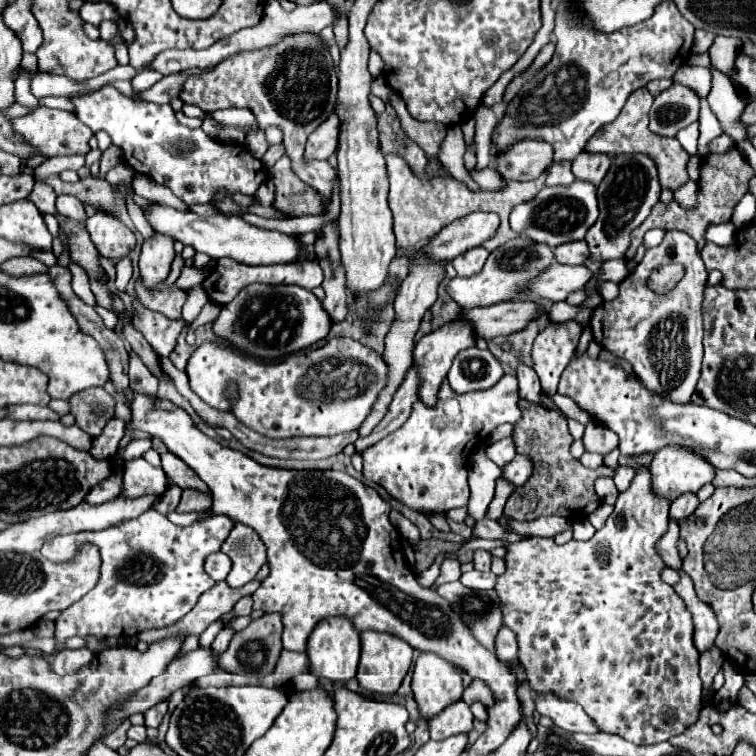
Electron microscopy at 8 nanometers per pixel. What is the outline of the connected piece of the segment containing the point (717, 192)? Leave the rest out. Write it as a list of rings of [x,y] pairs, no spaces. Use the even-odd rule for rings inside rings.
[[[732,146],[728,152],[722,152],[722,154],[708,154],[702,162],[700,162],[700,180],[698,180],[698,200],[696,200],[696,206],[694,208],[682,208],[676,200],[672,200],[670,204],[664,204],[664,202],[658,202],[650,216],[636,228],[632,230],[632,242],[630,242],[630,248],[626,252],[626,258],[632,260],[638,246],[642,244],[642,236],[646,234],[646,230],[650,228],[678,228],[678,230],[684,230],[688,232],[696,242],[698,246],[702,248],[704,246],[704,230],[708,224],[712,222],[728,222],[732,218],[732,212],[734,212],[734,206],[740,202],[740,198],[748,192],[748,180],[754,176],[750,164],[744,160],[744,156],[740,154],[740,150],[736,146]]]

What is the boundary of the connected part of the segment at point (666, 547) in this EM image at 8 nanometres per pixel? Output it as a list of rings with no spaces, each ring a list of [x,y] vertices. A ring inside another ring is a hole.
[[[670,518],[668,532],[656,542],[656,550],[660,552],[660,558],[664,560],[664,564],[674,570],[678,570],[682,566],[682,560],[676,550],[676,540],[678,540],[678,524]]]

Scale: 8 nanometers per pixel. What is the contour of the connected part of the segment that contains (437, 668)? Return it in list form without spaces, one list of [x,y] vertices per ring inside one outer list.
[[[422,652],[416,658],[412,674],[412,692],[426,720],[436,716],[448,704],[462,698],[464,684],[456,668],[434,652]]]

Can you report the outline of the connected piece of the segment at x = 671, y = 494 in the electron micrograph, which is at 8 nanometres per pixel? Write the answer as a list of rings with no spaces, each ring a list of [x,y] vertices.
[[[670,444],[654,454],[650,464],[652,488],[674,500],[682,492],[696,492],[702,484],[714,480],[716,468],[708,464],[694,448],[680,448],[678,444]]]

